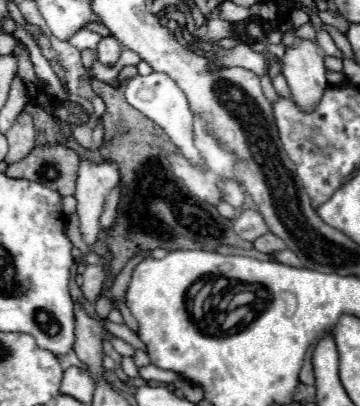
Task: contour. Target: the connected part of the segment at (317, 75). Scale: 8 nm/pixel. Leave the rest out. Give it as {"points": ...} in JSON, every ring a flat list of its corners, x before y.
{"points":[[296,40,296,44,286,50,282,62,290,100,302,112,314,112,328,88,326,68,322,56,318,54,318,44,310,40]]}

